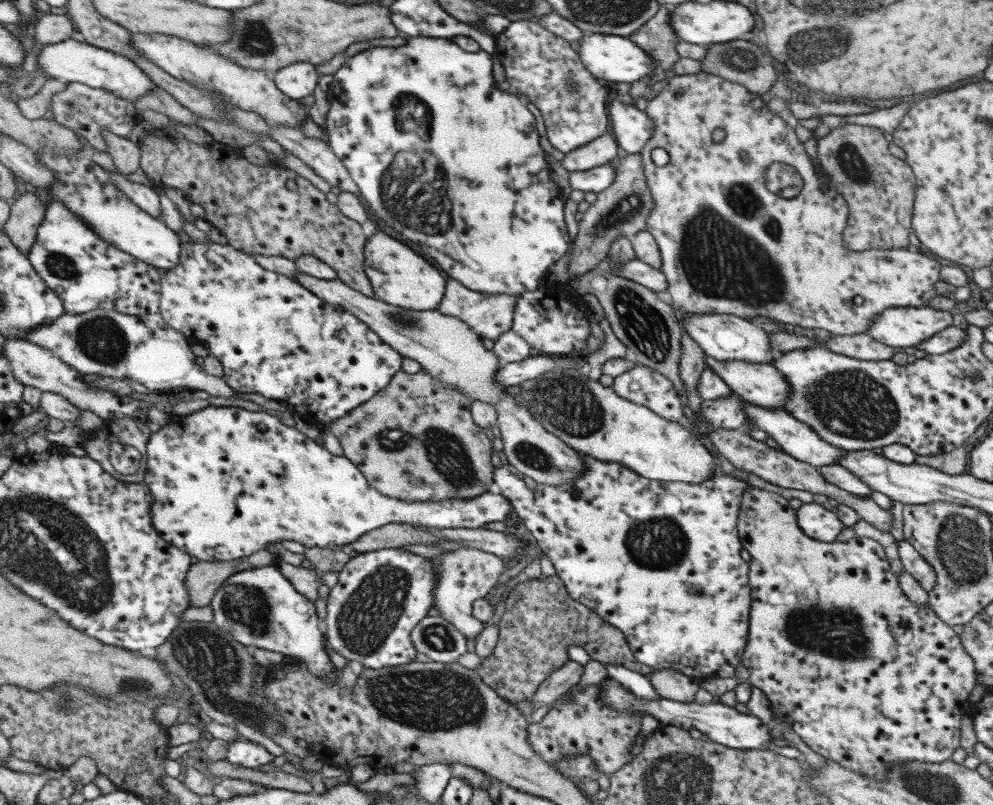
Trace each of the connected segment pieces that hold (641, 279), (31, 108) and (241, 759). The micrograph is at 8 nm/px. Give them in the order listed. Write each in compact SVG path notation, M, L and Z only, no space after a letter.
M640 259L627 260L619 266L622 277L647 286L660 296L666 296L667 280L661 269L656 269Z
M50 78L34 96L16 100L18 109L24 118L38 120L48 112L52 95L64 91L67 84L66 81Z
M235 739L228 745L227 759L232 764L257 769L262 764L272 763L275 756L263 745L244 739Z

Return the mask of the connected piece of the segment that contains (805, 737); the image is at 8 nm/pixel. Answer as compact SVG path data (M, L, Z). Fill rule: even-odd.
M750 486L741 496L738 533L742 548L752 556L748 564L749 585L752 586L749 639L741 662L749 671L751 686L760 688L766 694L773 716L790 726L814 752L850 770L872 777L874 780L885 779L889 768L894 763L906 761L941 763L950 760L956 748L960 747L960 720L963 716L960 706L962 705L962 708L966 706L966 702L969 701L968 696L977 684L976 665L963 647L959 634L946 624L928 604L918 606L903 594L899 588L898 576L892 572L880 543L865 537L855 537L848 541L834 543L813 540L800 530L796 522L796 511L790 507L788 499L778 493L758 487Z

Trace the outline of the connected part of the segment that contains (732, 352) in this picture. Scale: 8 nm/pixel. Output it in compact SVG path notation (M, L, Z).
M686 313L682 320L683 328L705 352L719 361L741 360L756 363L772 362L775 352L771 349L769 332L762 327L736 315L717 315L716 313Z

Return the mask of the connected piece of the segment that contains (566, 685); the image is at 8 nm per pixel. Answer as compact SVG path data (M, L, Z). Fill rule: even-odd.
M571 659L560 668L552 672L542 684L537 686L536 692L531 696L530 701L536 708L544 704L552 703L561 698L565 692L569 692L575 684L580 682L585 668Z

